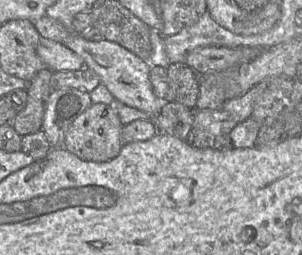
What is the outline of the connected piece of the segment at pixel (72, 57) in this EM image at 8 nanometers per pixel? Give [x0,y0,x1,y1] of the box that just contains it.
[37,37,85,72]

